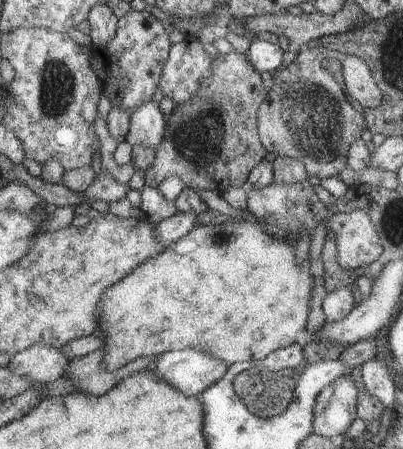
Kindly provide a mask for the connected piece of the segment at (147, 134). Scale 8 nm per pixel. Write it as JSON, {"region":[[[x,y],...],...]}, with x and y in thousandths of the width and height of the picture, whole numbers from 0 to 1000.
{"region":[[[375,218],[325,252],[310,312],[330,327],[352,325],[385,336],[402,318],[409,283],[412,265],[402,258],[392,232]]]}

